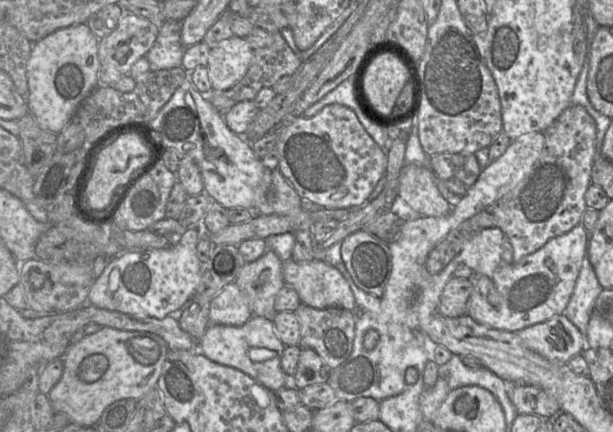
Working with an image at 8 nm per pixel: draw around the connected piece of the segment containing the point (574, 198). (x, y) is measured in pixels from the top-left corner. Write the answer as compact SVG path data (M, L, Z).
M571 104L541 133L544 135L544 145L530 172L515 188L486 209L463 221L446 242L429 252L425 258L425 268L430 274L442 269L453 256L459 254L459 251L465 251L460 250L461 245L484 228L498 227L508 236L513 247L513 262L517 263L524 256L541 248L550 239L570 231L581 223L583 213L587 209L585 193L592 184L591 171L596 147L595 122L584 107Z

